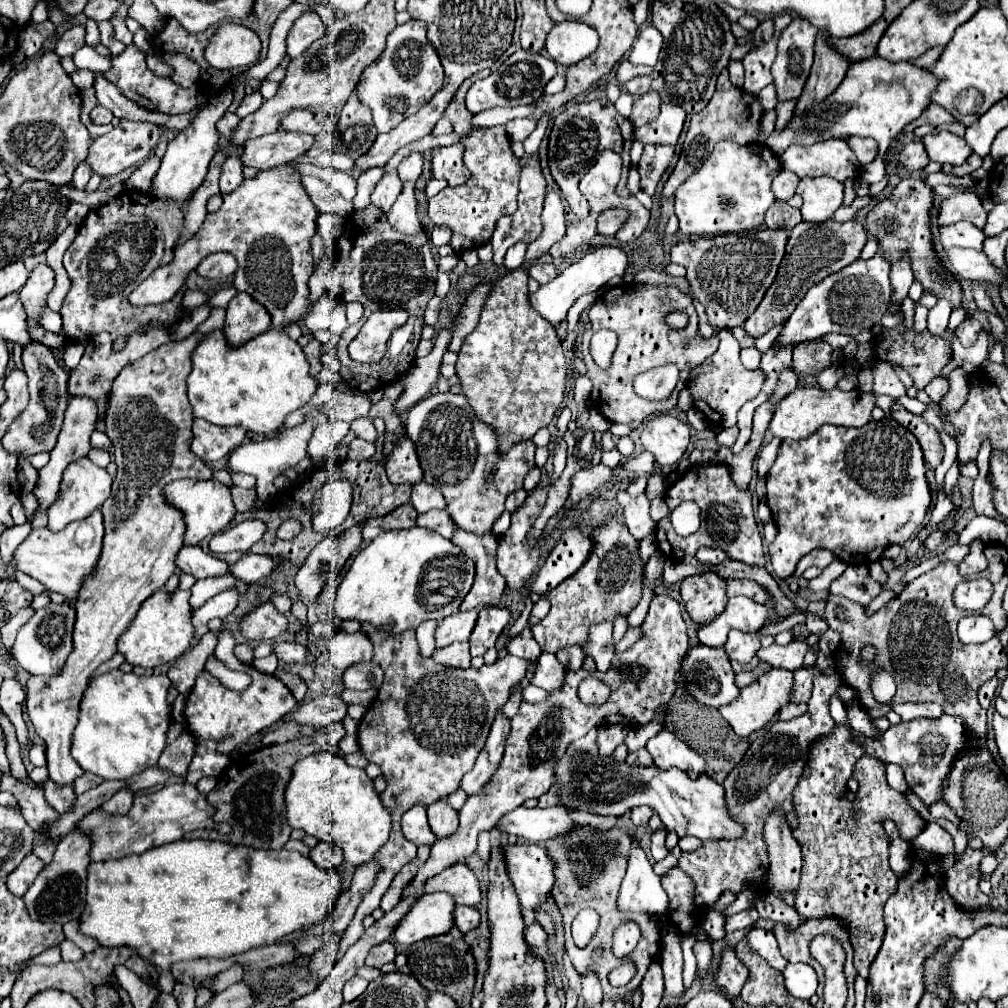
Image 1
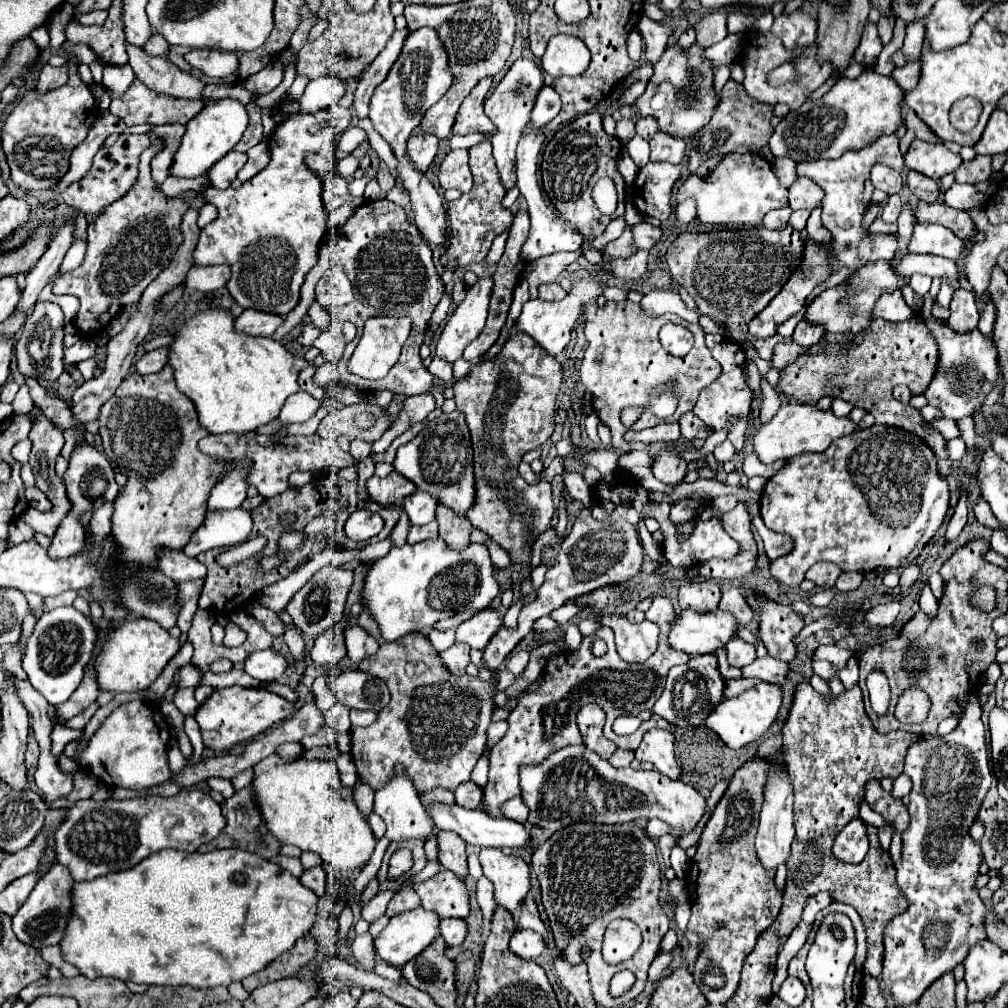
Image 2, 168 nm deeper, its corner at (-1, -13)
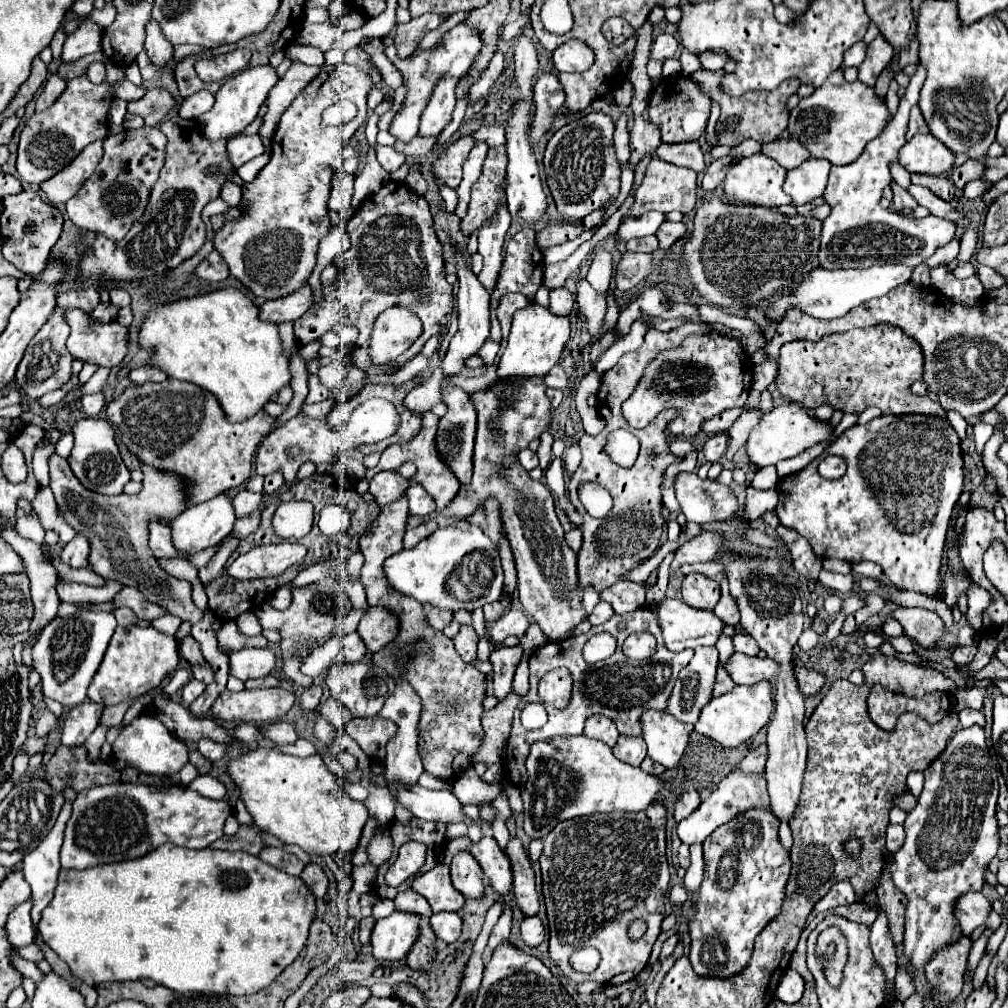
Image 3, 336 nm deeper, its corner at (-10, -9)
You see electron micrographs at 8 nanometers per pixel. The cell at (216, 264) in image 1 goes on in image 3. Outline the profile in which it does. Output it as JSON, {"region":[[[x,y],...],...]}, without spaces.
{"region":[[[213,251],[213,253],[209,253],[209,255],[197,265],[195,273],[197,273],[201,279],[207,279],[207,281],[217,283],[217,281],[225,281],[225,279],[229,277],[229,267],[227,267],[227,263],[223,261],[223,257],[221,257],[217,251]]]}

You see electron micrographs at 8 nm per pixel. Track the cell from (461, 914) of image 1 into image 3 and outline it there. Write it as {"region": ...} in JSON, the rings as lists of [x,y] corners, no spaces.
{"region":[[[449,911],[435,913],[435,915],[431,915],[431,929],[437,935],[437,939],[441,939],[445,943],[453,943],[461,935],[461,917],[457,913],[449,913]]]}

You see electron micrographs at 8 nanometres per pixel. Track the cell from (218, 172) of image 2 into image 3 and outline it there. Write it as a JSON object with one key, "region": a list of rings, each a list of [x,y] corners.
{"region":[[[239,133],[239,137],[231,137],[231,141],[227,143],[227,151],[229,151],[231,163],[235,167],[241,167],[243,163],[261,155],[265,149],[263,149],[263,143],[261,143],[259,135]]]}

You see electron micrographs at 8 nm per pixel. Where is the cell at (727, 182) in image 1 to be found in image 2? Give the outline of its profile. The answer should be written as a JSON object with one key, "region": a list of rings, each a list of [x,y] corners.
{"region":[[[752,153],[752,155],[726,155],[714,171],[708,175],[692,175],[684,181],[684,185],[676,193],[676,201],[682,203],[684,199],[696,201],[696,223],[708,227],[712,231],[714,227],[760,227],[764,215],[770,209],[786,207],[786,193],[778,183],[778,177],[772,171],[772,165],[766,161],[766,157]]]}

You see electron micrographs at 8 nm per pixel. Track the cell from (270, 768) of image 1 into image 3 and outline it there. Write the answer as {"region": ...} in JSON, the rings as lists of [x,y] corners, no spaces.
{"region":[[[241,825],[239,831],[233,837],[221,837],[217,843],[211,845],[213,849],[225,849],[225,851],[245,851],[251,855],[259,855],[259,851],[265,847],[259,829],[257,827],[245,827]]]}

